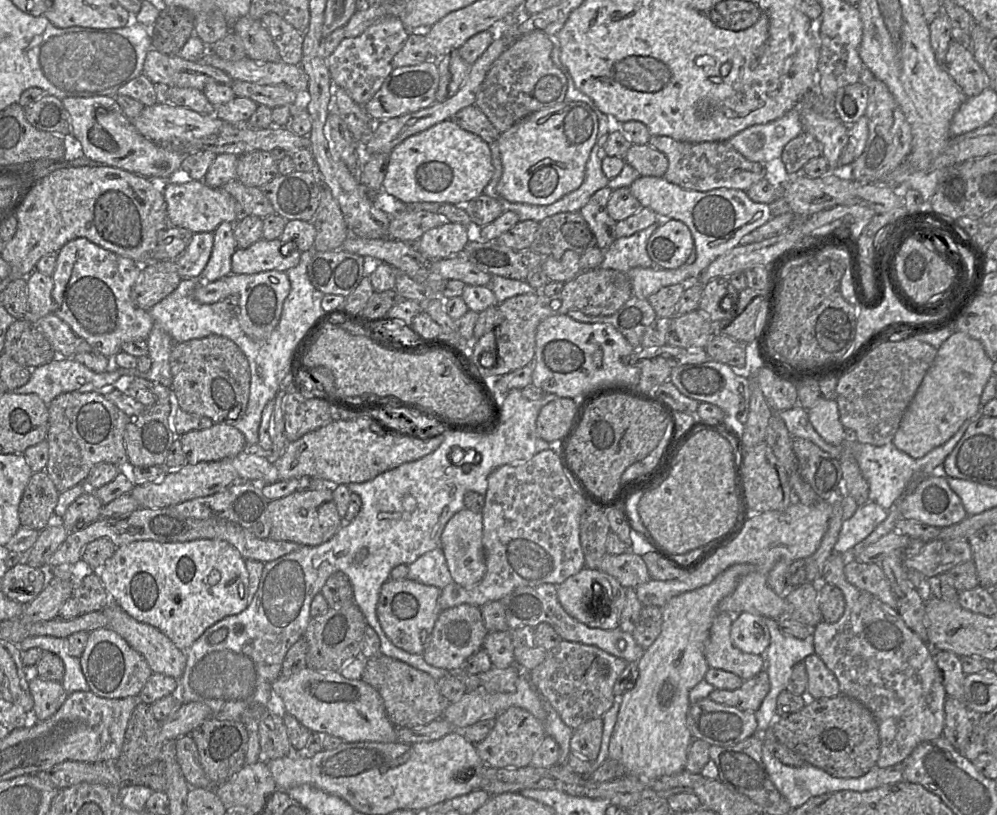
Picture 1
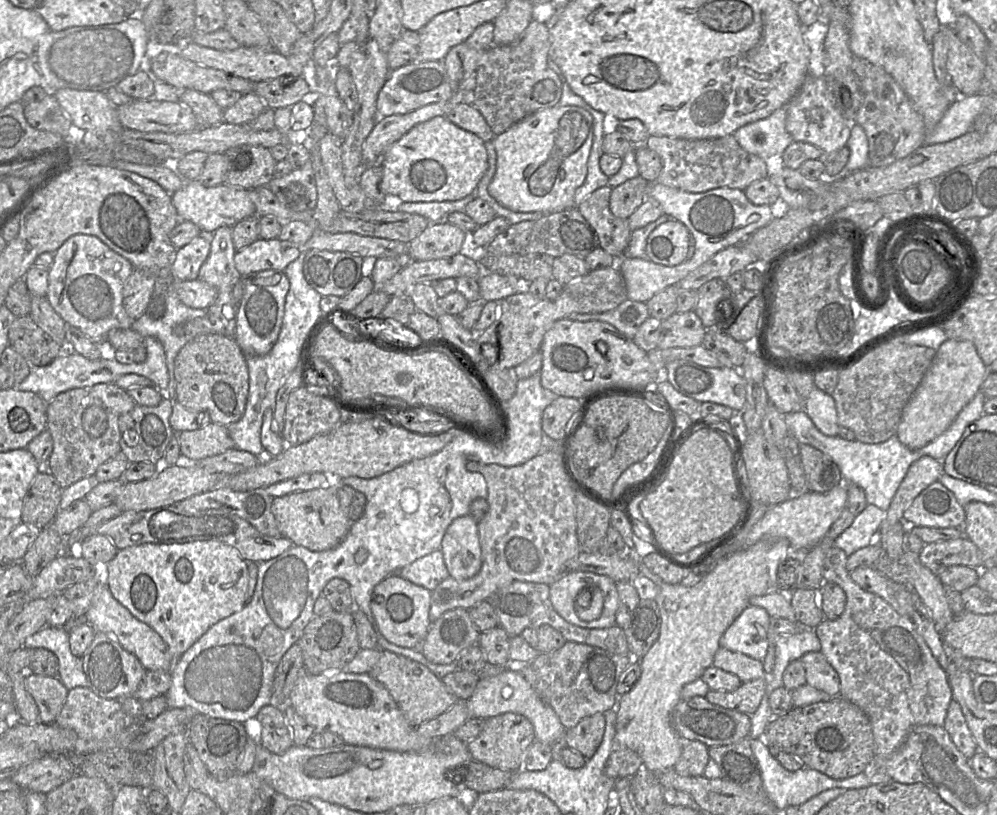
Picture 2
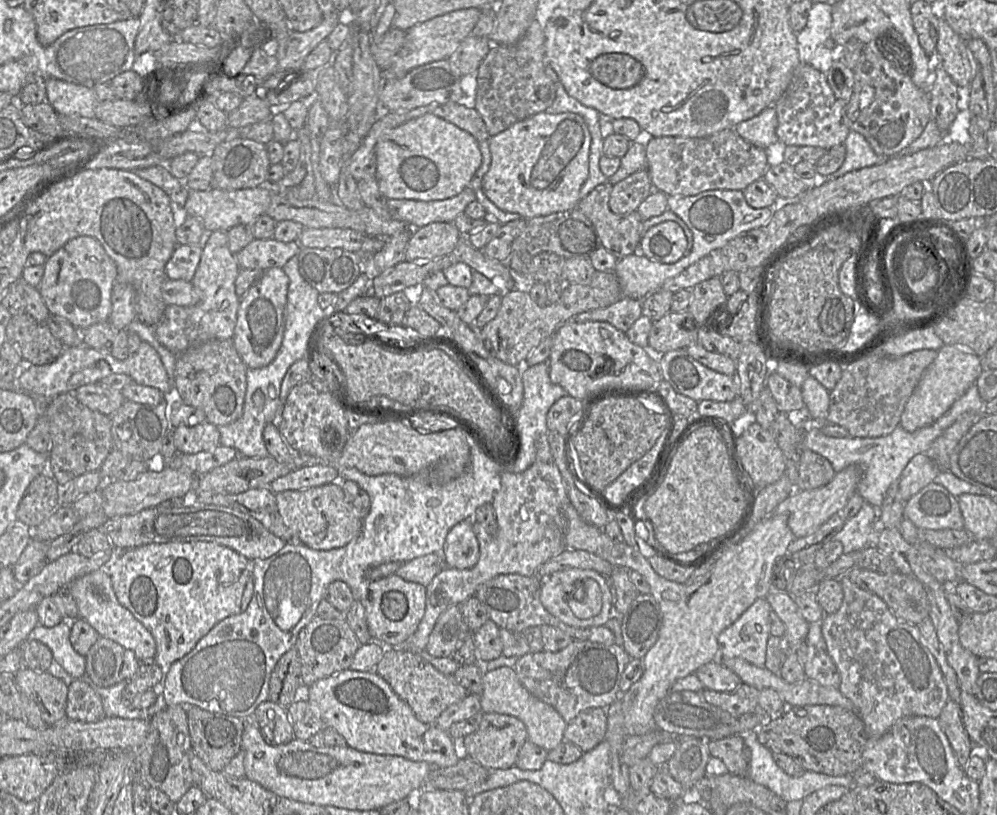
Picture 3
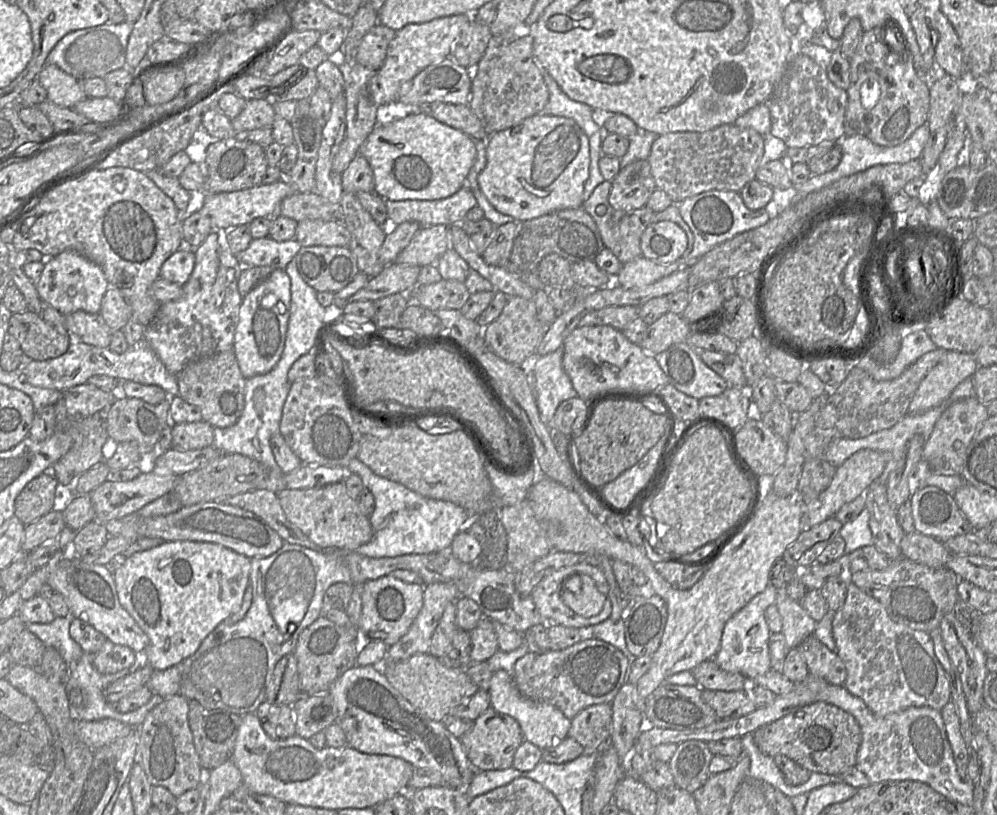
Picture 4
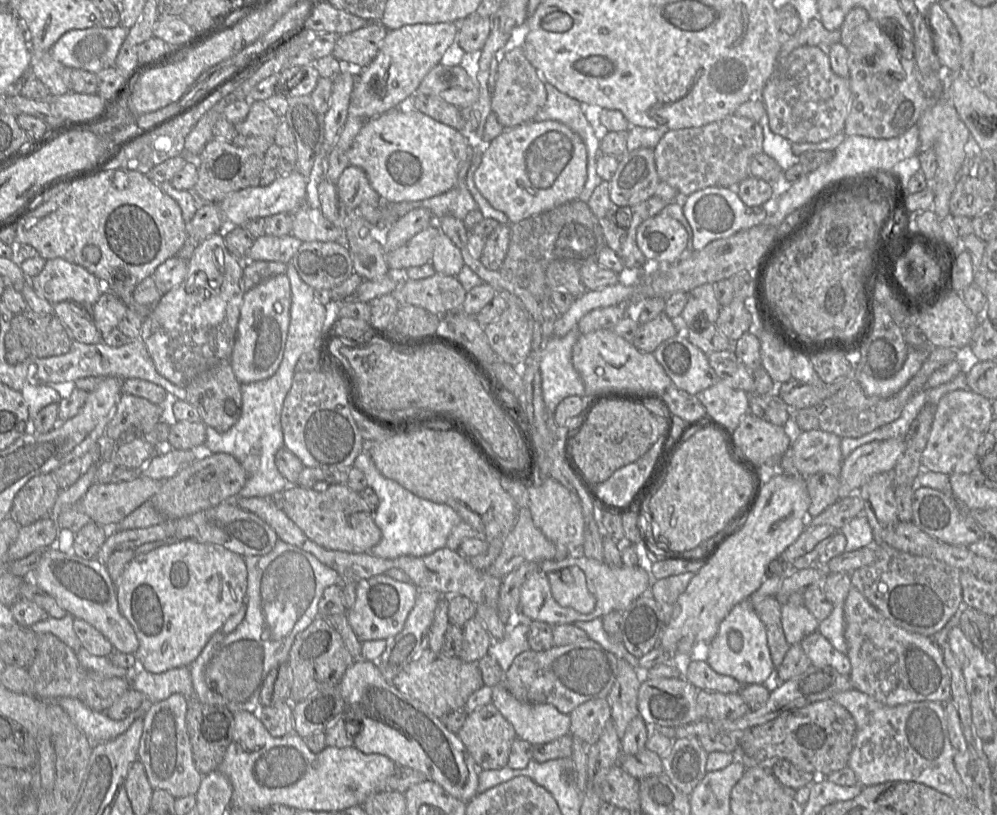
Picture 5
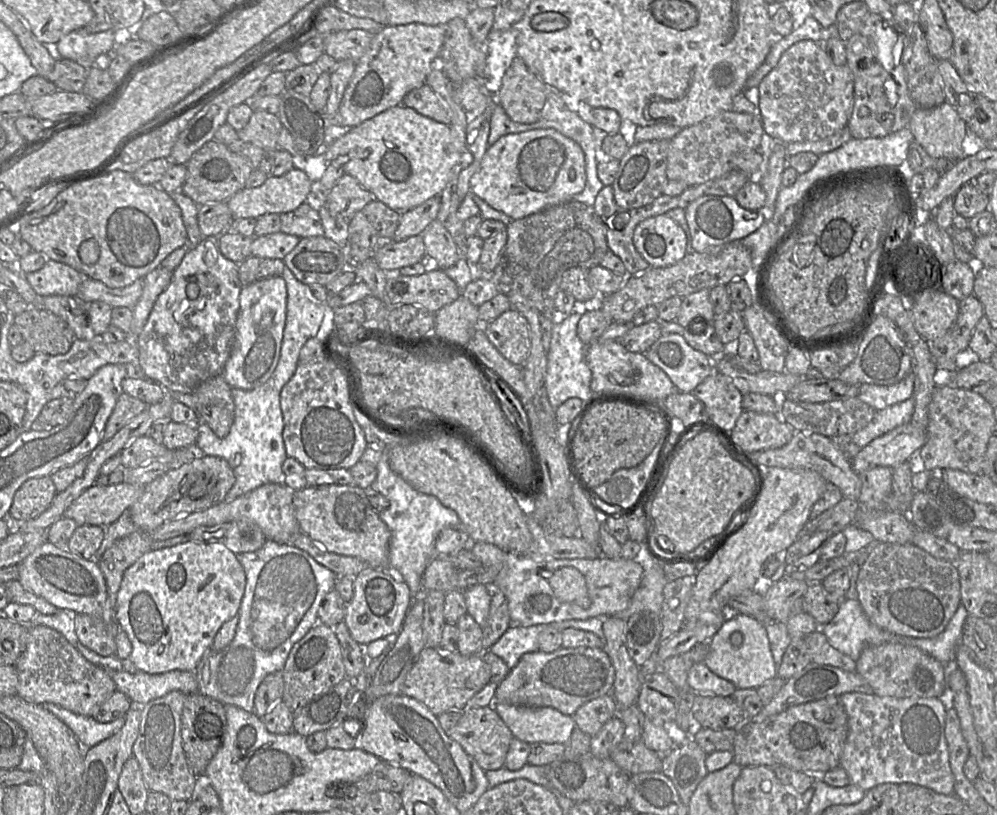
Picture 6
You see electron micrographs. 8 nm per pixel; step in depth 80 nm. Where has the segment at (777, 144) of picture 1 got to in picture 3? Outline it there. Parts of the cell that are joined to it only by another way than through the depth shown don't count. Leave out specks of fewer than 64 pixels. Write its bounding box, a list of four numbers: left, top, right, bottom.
[736,106,779,149]

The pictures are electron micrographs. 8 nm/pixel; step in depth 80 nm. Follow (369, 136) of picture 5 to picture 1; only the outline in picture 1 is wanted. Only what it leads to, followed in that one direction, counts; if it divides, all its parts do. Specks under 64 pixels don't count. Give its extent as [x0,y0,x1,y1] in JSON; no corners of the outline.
[382,119,494,205]

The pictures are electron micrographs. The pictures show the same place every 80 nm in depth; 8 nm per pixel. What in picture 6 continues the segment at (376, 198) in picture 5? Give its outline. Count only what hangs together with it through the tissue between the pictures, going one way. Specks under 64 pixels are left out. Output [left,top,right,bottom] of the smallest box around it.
[326,174,375,221]

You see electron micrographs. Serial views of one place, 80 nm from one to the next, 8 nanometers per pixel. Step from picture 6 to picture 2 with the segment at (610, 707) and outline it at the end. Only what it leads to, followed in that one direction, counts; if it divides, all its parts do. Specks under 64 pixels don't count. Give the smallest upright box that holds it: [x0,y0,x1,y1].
[564,713,605,758]

